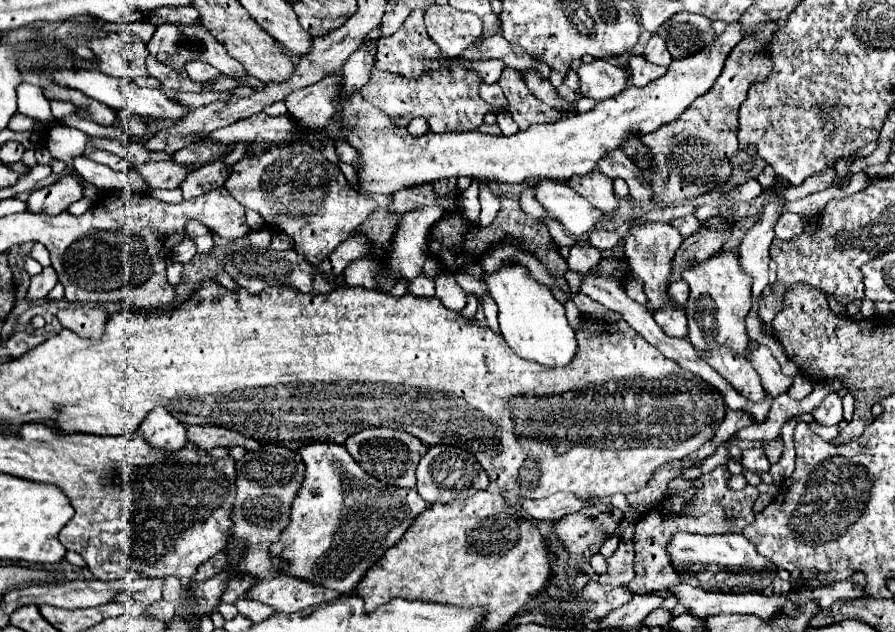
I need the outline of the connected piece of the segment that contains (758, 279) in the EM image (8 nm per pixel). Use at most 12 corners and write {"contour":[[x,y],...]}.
{"contour":[[774,182],[770,202],[738,248],[744,272],[753,278],[751,293],[760,298],[768,284],[768,250],[774,226],[786,206]]}

